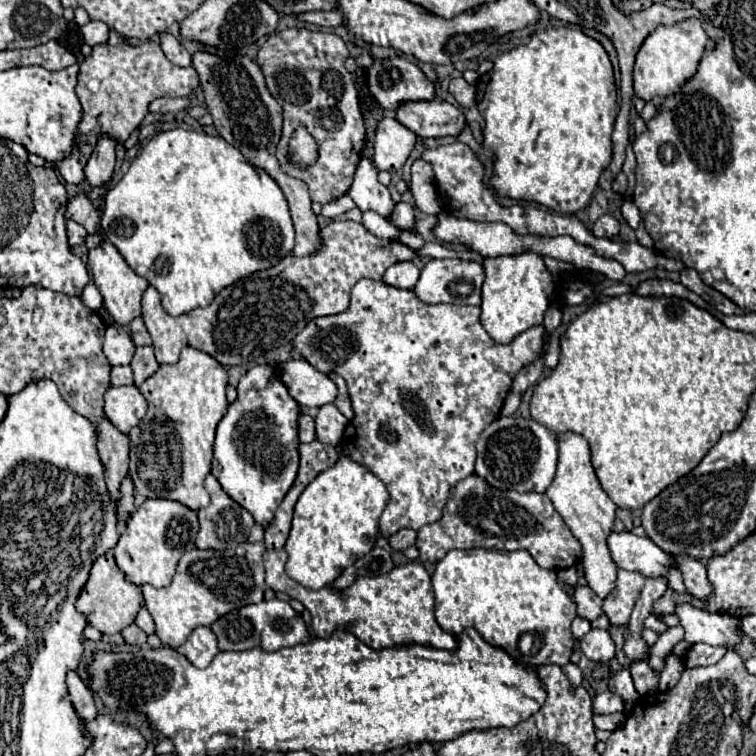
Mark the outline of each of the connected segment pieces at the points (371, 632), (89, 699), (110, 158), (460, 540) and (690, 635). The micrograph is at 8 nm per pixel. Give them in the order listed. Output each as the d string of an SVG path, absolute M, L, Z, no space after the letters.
M266 551L266 585L272 591L282 591L298 599L312 613L312 633L320 639L328 639L334 631L350 631L362 643L372 649L404 647L404 645L426 645L444 651L456 651L456 637L444 633L434 617L434 591L428 571L422 563L410 561L394 567L390 573L360 576L356 583L344 591L324 587L320 591L304 589L298 581L290 579L284 571L286 551Z
M76 671L68 673L68 699L72 701L72 707L76 709L76 713L80 713L80 721L88 723L96 717L94 697L86 689L86 685L82 683L82 679Z
M106 133L100 135L98 139L98 145L84 169L86 173L86 179L90 181L92 187L98 187L98 185L104 185L110 177L112 177L112 171L114 171L114 163L116 163L116 141L112 137L108 137Z
M470 475L460 481L446 507L440 521L424 525L418 531L416 547L420 551L420 561L436 563L452 549L498 549L498 551L518 551L526 549L540 567L546 569L566 569L580 561L582 551L576 537L564 525L560 513L554 509L552 501L540 493L516 493L500 491L490 487L478 475Z
M680 603L676 605L676 617L684 627L684 641L688 643L708 643L708 645L726 645L734 647L740 641L738 619L728 613L708 613L706 609L696 609L694 605Z

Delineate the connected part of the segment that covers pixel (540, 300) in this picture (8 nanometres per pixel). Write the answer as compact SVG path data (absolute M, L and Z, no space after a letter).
M522 253L522 255L486 259L484 271L486 271L486 279L482 285L480 323L486 329L486 333L492 337L492 341L502 345L512 343L514 337L542 323L544 311L550 307L552 299L556 297L556 281L548 273L540 255Z

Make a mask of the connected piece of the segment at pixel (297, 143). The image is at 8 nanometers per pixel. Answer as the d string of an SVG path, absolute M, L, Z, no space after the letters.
M298 125L288 141L288 159L290 163L298 165L298 167L308 167L312 163L316 163L318 157L318 145L316 139L308 133L308 129L304 129L302 125Z

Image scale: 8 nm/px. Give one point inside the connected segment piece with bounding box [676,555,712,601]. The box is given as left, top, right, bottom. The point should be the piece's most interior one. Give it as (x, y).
(694, 572)

